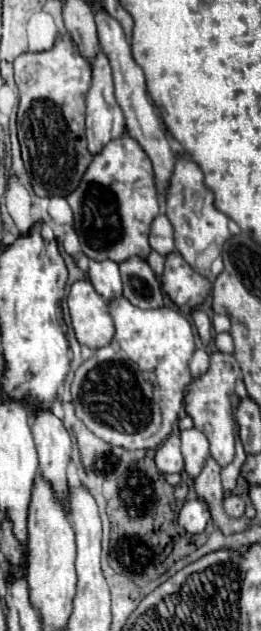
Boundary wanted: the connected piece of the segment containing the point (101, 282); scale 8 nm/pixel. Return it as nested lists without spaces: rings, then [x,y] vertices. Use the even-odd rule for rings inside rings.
[[[111,259],[105,261],[89,261],[89,281],[95,285],[97,293],[111,301],[121,295],[121,277],[119,277],[119,265]]]

